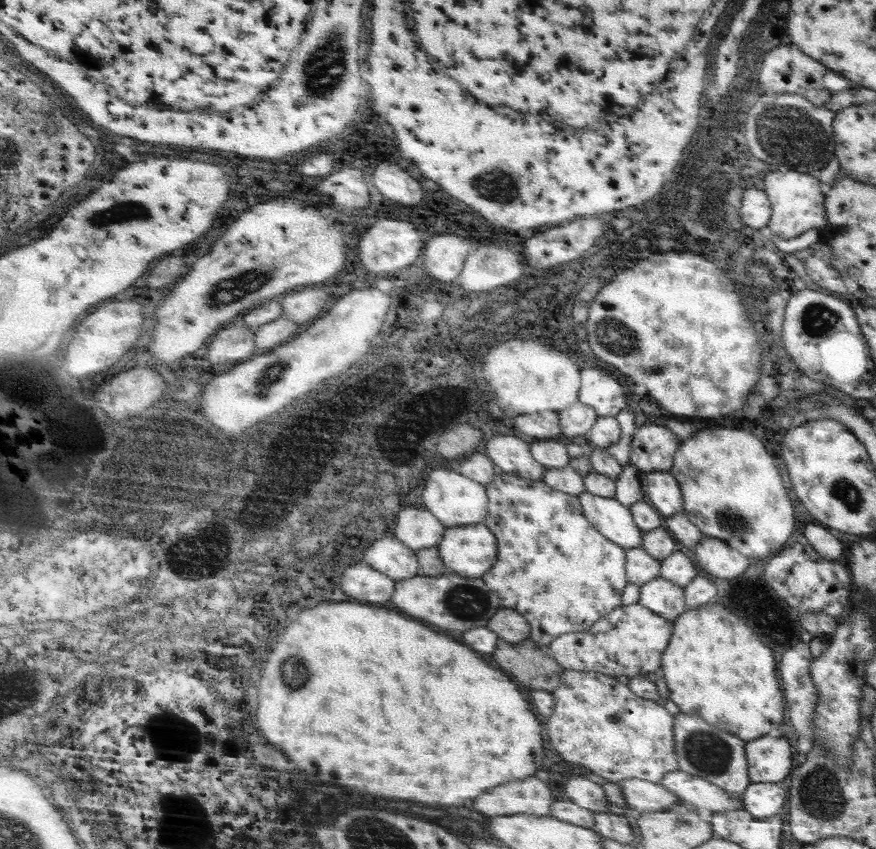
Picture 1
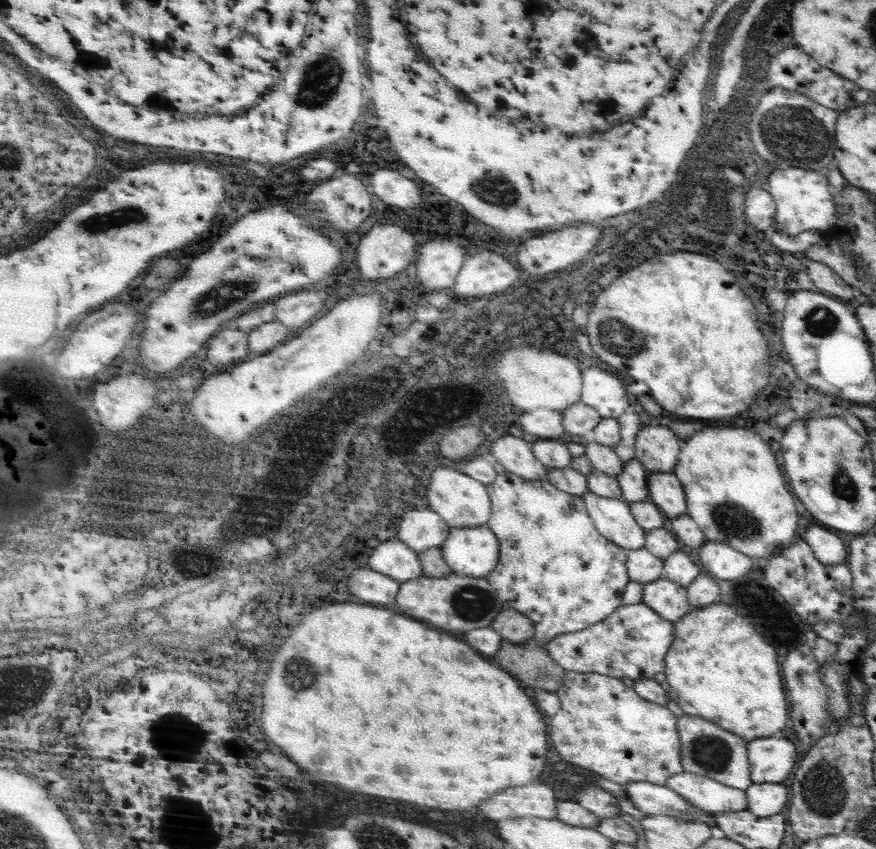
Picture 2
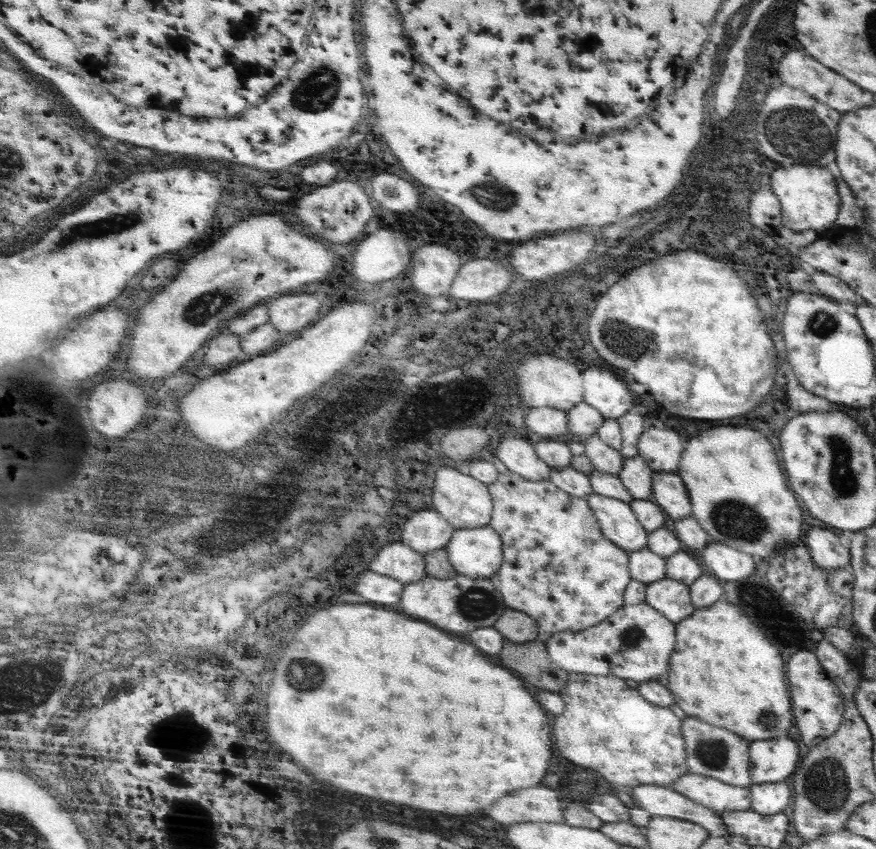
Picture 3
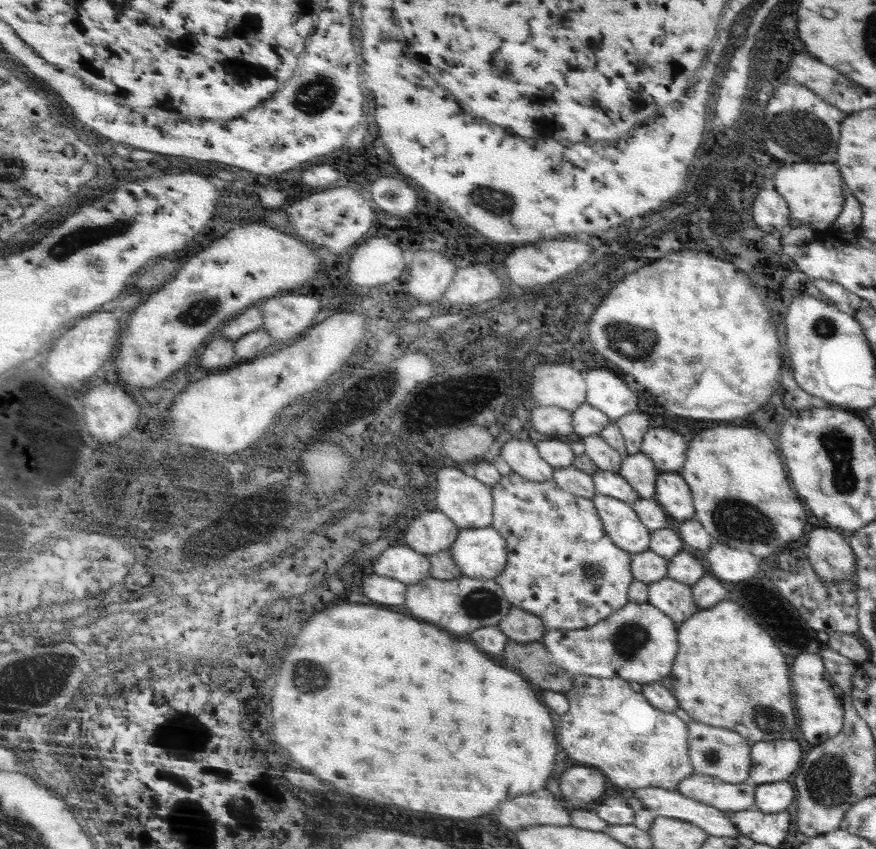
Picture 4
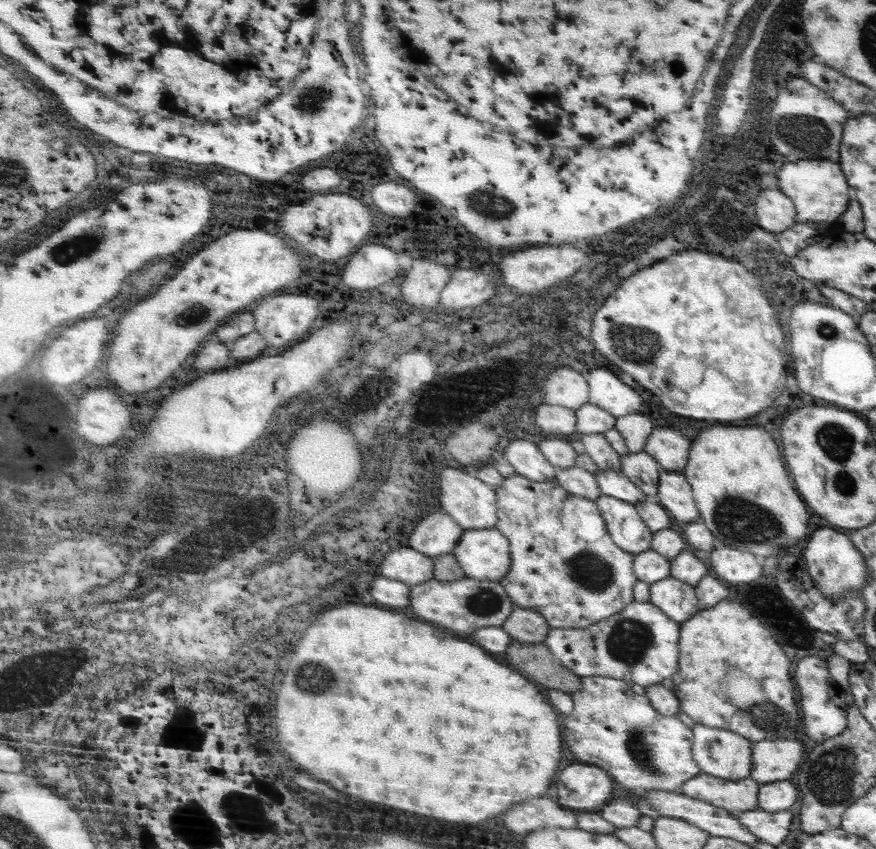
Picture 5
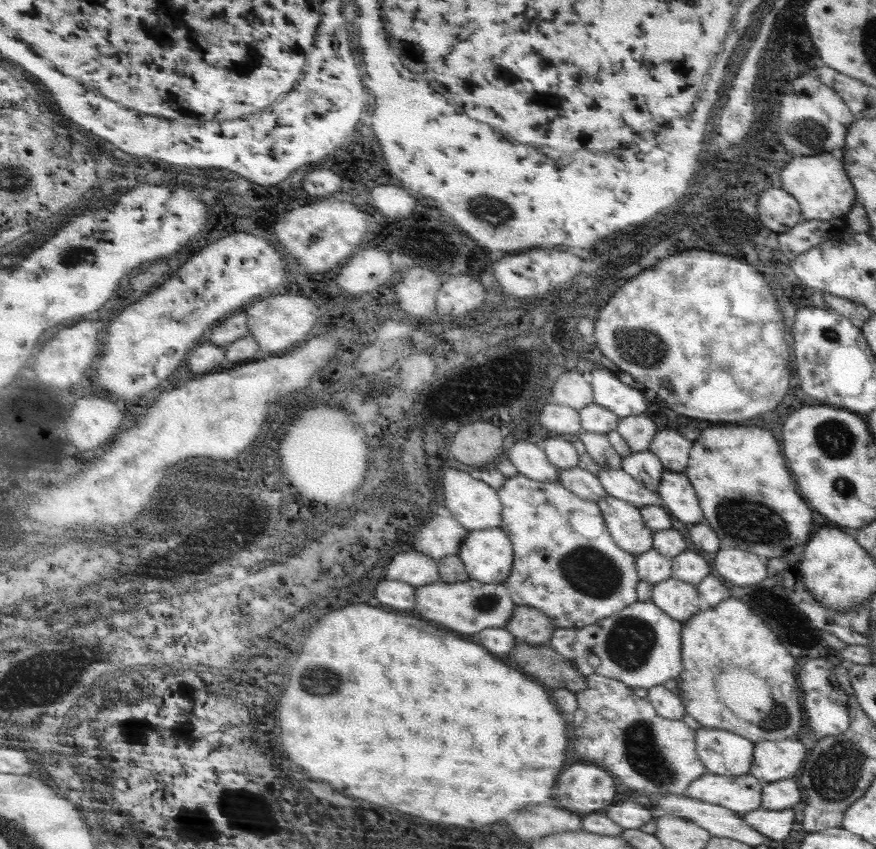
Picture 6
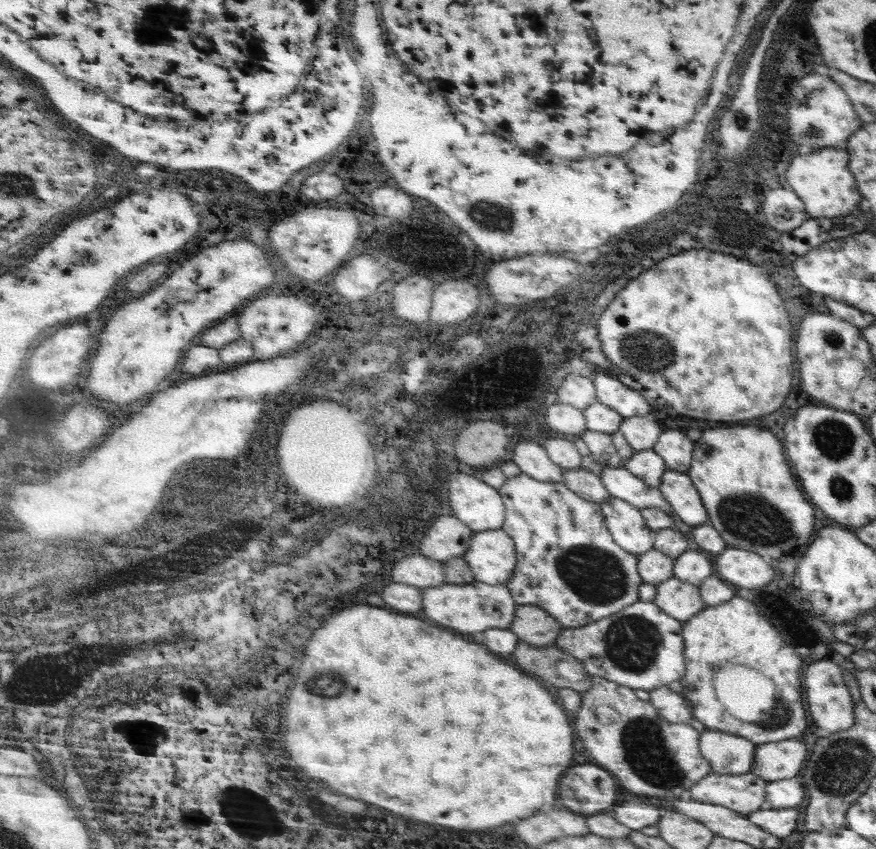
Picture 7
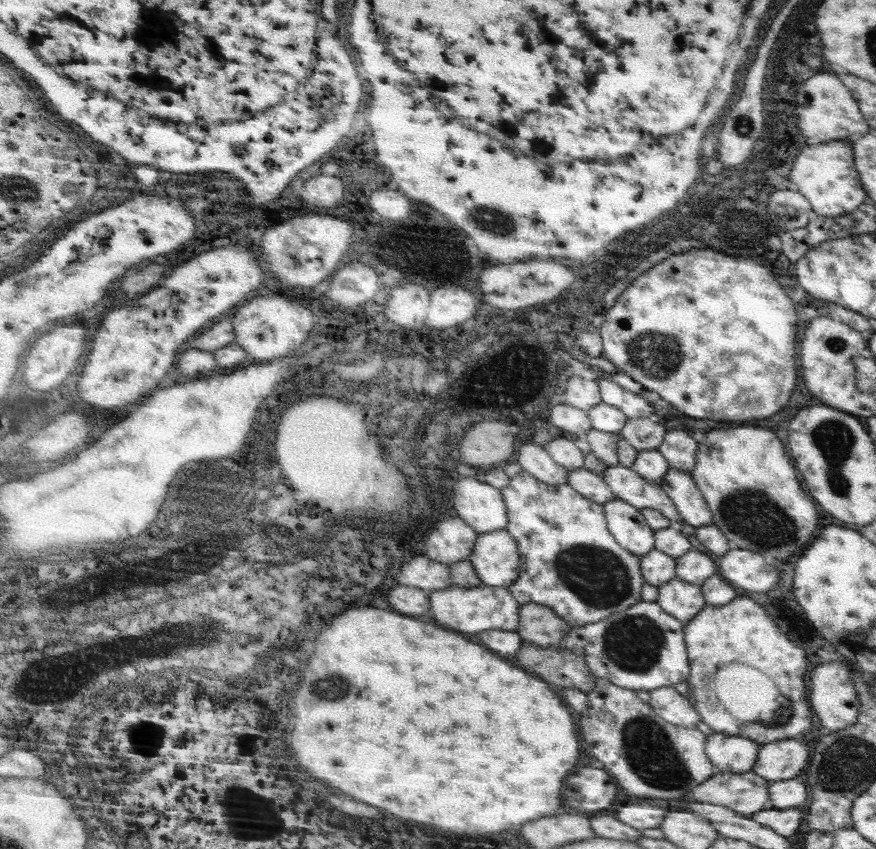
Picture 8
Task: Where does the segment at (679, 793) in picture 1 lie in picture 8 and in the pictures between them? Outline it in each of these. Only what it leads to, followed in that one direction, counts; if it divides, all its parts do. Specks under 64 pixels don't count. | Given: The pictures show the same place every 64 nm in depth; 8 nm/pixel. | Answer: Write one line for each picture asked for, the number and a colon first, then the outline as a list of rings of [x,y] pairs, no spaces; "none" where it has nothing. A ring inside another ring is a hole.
2: [[[681,772],[681,774],[671,776],[665,786],[677,792],[695,808],[709,814],[747,810],[747,798],[743,790],[729,788],[725,784],[719,784],[717,780],[709,780],[707,776]]]
3: [[[683,774],[673,782],[675,792],[687,796],[689,800],[711,808],[715,812],[751,812],[751,790],[723,784],[721,780],[707,778],[701,774]]]
4: [[[691,774],[679,782],[677,792],[725,814],[733,814],[755,810],[755,788],[757,784],[753,780],[747,780],[745,784],[727,784],[719,778]]]
5: [[[701,772],[681,786],[683,796],[713,804],[717,808],[725,808],[733,818],[737,818],[743,812],[755,810],[759,806],[757,792],[759,792],[759,784],[751,778],[721,780],[717,776],[709,776]]]
6: [[[705,772],[689,784],[685,796],[707,804],[717,804],[721,808],[729,808],[737,816],[743,816],[761,808],[761,790],[763,782],[749,774],[729,778]]]
7: [[[709,772],[703,780],[691,786],[691,800],[717,804],[729,808],[741,816],[757,812],[765,808],[765,786],[767,780],[755,774],[739,774],[725,776],[717,772]]]
8: [[[713,772],[709,780],[691,790],[693,800],[701,804],[717,804],[739,812],[741,816],[753,816],[769,806],[769,782],[755,772]]]

